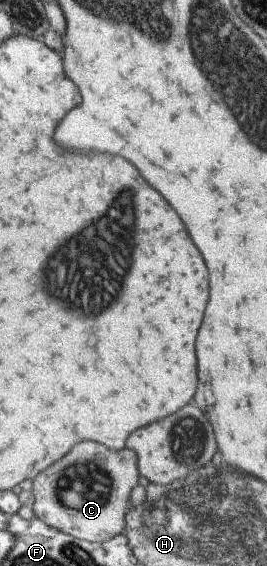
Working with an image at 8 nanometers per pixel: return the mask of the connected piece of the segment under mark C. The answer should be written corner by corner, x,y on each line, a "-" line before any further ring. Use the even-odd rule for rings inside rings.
82,441
64,459
56,461
54,465
50,465
33,479
31,491
34,495
32,506
35,517
50,527
74,535
81,541
105,542
123,533
126,512
132,507
130,491
138,485
138,479
140,479
140,472
135,451
131,449
110,451
100,443

